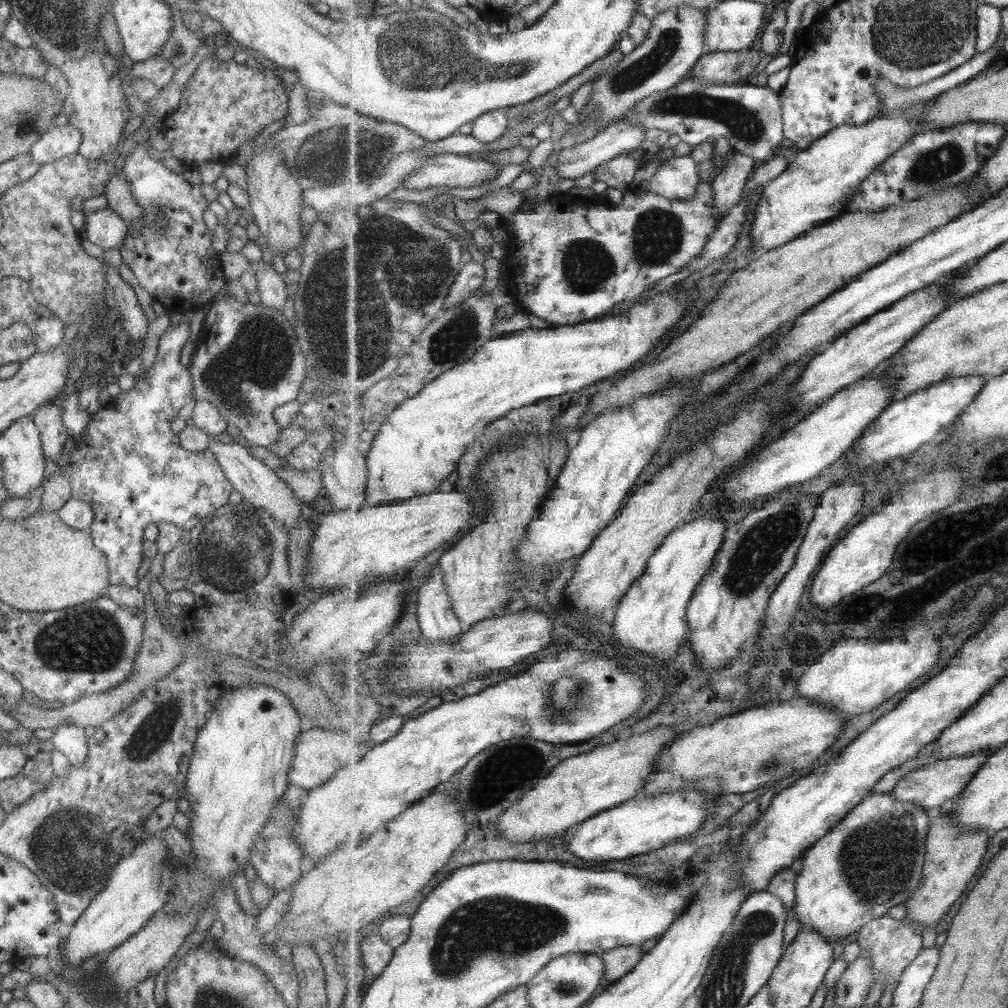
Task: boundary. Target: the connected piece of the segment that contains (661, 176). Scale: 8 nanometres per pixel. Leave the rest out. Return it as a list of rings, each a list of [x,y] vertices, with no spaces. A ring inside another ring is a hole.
[[[689,154],[673,156],[661,161],[658,173],[650,182],[650,189],[665,198],[684,200],[695,198],[702,181],[700,168]]]

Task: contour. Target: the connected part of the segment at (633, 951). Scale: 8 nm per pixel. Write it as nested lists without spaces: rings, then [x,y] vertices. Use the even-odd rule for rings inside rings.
[[[625,946],[609,950],[602,957],[606,966],[603,988],[630,974],[639,963],[643,955],[642,946]]]

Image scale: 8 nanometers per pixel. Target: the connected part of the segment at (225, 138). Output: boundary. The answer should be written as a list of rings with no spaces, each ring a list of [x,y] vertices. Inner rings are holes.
[[[215,54],[207,55],[198,63],[197,68],[187,80],[187,88],[180,92],[177,108],[160,124],[162,136],[169,141],[169,150],[177,160],[189,164],[194,162],[202,164],[207,161],[219,161],[227,158],[245,143],[248,138],[259,135],[262,130],[272,122],[280,121],[288,116],[287,98],[284,82],[279,78],[278,69],[259,71],[255,67],[237,64],[233,59],[221,61]]]

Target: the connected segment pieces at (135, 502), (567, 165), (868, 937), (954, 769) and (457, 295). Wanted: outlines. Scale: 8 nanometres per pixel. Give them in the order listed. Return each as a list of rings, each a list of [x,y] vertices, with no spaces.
[[[191,310],[183,312],[183,321],[164,331],[158,339],[154,362],[146,374],[136,376],[132,388],[115,396],[114,406],[102,406],[91,414],[83,433],[73,438],[75,445],[71,453],[65,457],[60,456],[56,462],[56,471],[68,476],[67,480],[71,484],[70,497],[91,505],[93,520],[88,531],[95,548],[107,559],[108,581],[115,586],[137,586],[135,573],[143,560],[142,530],[146,524],[168,522],[183,530],[190,530],[212,510],[227,505],[229,494],[233,490],[211,451],[185,451],[179,445],[178,436],[170,428],[170,422],[175,419],[177,412],[195,399],[190,372],[179,362],[180,350],[188,335],[191,313]]]
[[[626,120],[608,126],[604,131],[597,133],[593,138],[579,143],[574,147],[562,149],[558,155],[556,172],[561,178],[583,178],[586,174],[593,173],[599,166],[609,162],[612,158],[625,155],[630,150],[637,148],[644,139],[646,128],[640,124],[631,124]]]
[[[883,916],[875,921],[869,922],[858,934],[858,944],[863,951],[869,951],[875,970],[875,979],[881,974],[885,975],[883,985],[889,981],[898,978],[898,982],[907,968],[913,964],[919,953],[923,950],[923,929],[921,926],[915,926],[914,922],[907,920],[895,920],[891,916]]]
[[[997,749],[982,750],[982,753],[973,753],[963,758],[952,758],[949,760],[931,761],[925,766],[914,770],[911,774],[904,776],[893,790],[898,801],[904,803],[915,803],[925,807],[928,812],[936,813],[949,803],[960,798],[969,783],[975,778],[976,773],[985,766],[988,758],[991,758]]]
[[[467,259],[452,286],[446,310],[466,301],[473,292],[482,288],[483,284],[485,284],[485,266],[483,263]]]

